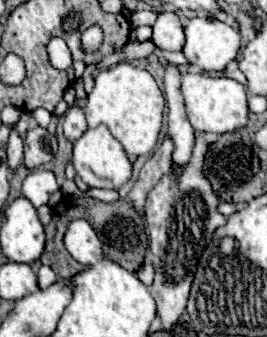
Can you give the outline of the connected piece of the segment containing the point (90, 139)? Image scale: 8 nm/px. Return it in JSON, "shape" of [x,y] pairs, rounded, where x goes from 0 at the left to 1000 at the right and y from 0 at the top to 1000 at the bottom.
{"shape":[[[367,374],[367,380],[322,386],[277,421],[270,487],[277,487],[285,510],[292,510],[292,522],[337,558],[427,558],[427,564],[442,564],[457,546],[472,546],[494,528],[494,481],[479,475],[457,427],[404,392],[397,374]]]}

